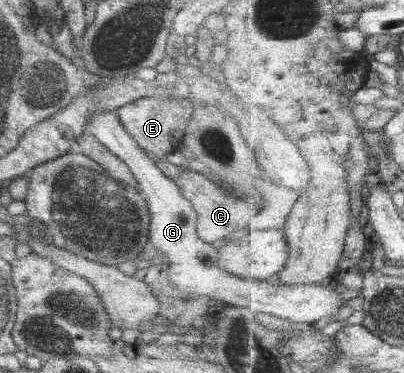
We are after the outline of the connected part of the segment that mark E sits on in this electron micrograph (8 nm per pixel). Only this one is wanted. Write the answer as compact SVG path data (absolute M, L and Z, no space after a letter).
M154 97L139 98L114 110L127 134L148 154L163 160L177 150L182 140L183 128L192 117L194 103L189 100L159 100Z

